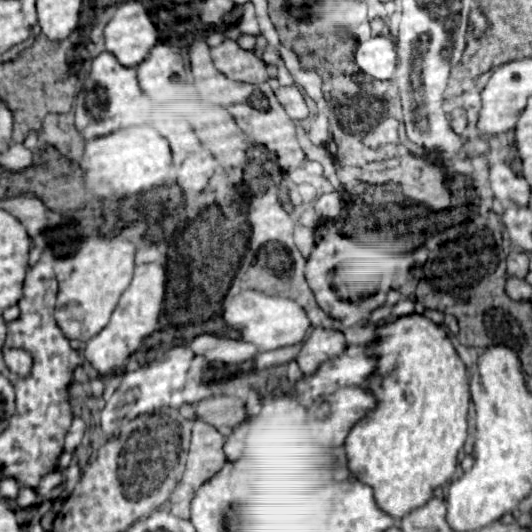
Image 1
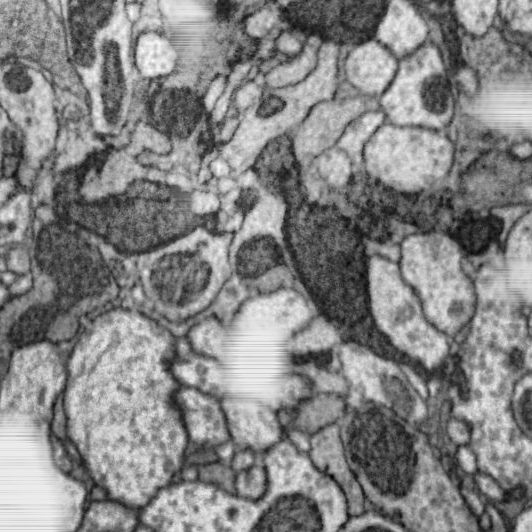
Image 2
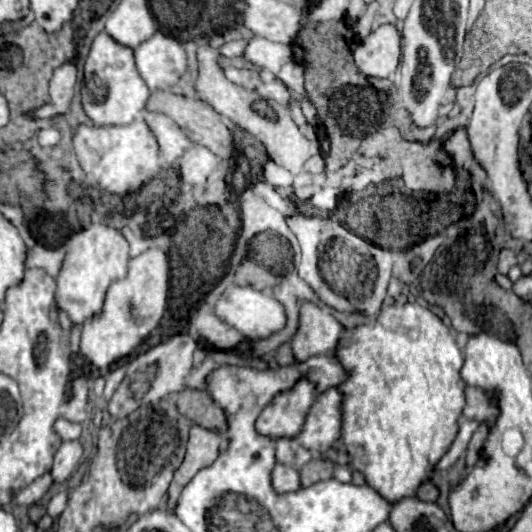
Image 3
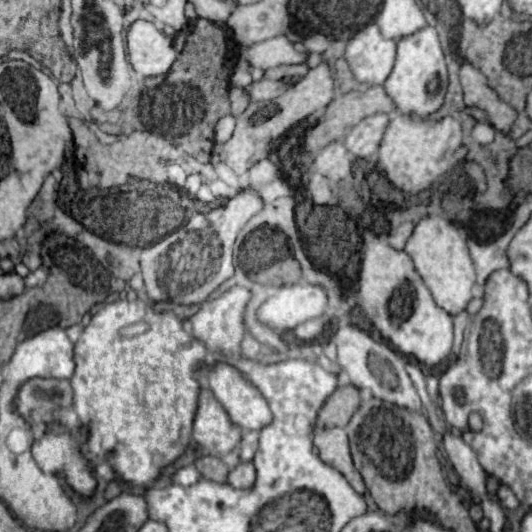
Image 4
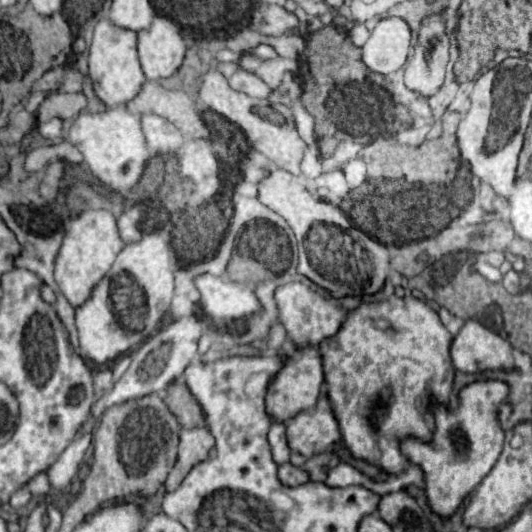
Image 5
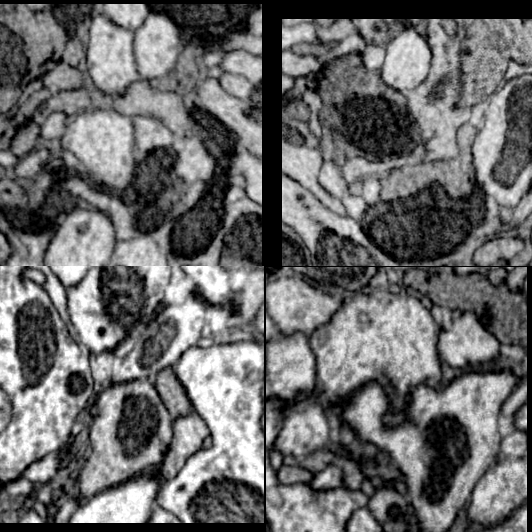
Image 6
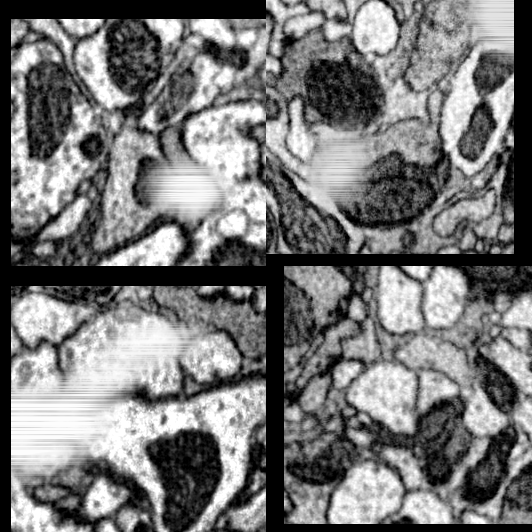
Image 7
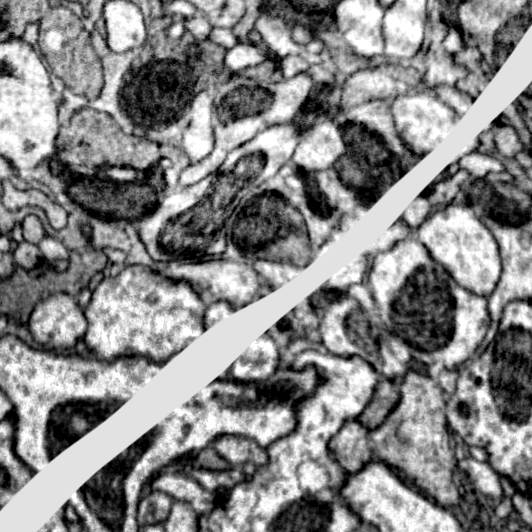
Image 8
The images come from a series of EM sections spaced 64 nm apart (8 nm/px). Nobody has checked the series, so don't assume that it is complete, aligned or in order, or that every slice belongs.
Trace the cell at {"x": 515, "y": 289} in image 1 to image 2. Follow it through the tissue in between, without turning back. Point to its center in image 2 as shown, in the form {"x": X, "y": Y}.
{"x": 22, "y": 285}

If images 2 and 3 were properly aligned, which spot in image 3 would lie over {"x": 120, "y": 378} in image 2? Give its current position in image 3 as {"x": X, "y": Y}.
{"x": 411, "y": 378}

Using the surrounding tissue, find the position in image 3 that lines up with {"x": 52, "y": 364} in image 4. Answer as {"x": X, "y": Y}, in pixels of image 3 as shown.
{"x": 479, "y": 364}

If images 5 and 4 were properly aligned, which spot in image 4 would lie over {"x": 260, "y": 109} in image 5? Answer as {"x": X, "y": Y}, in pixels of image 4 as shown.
{"x": 271, "y": 109}

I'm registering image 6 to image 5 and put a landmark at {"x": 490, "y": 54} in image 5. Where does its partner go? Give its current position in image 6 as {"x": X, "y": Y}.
{"x": 505, "y": 73}

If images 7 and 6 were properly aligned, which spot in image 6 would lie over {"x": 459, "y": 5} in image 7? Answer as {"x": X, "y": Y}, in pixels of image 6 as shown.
{"x": 493, "y": 36}

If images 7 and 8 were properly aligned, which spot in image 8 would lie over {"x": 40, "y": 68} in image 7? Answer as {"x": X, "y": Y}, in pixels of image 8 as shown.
{"x": 520, "y": 334}

